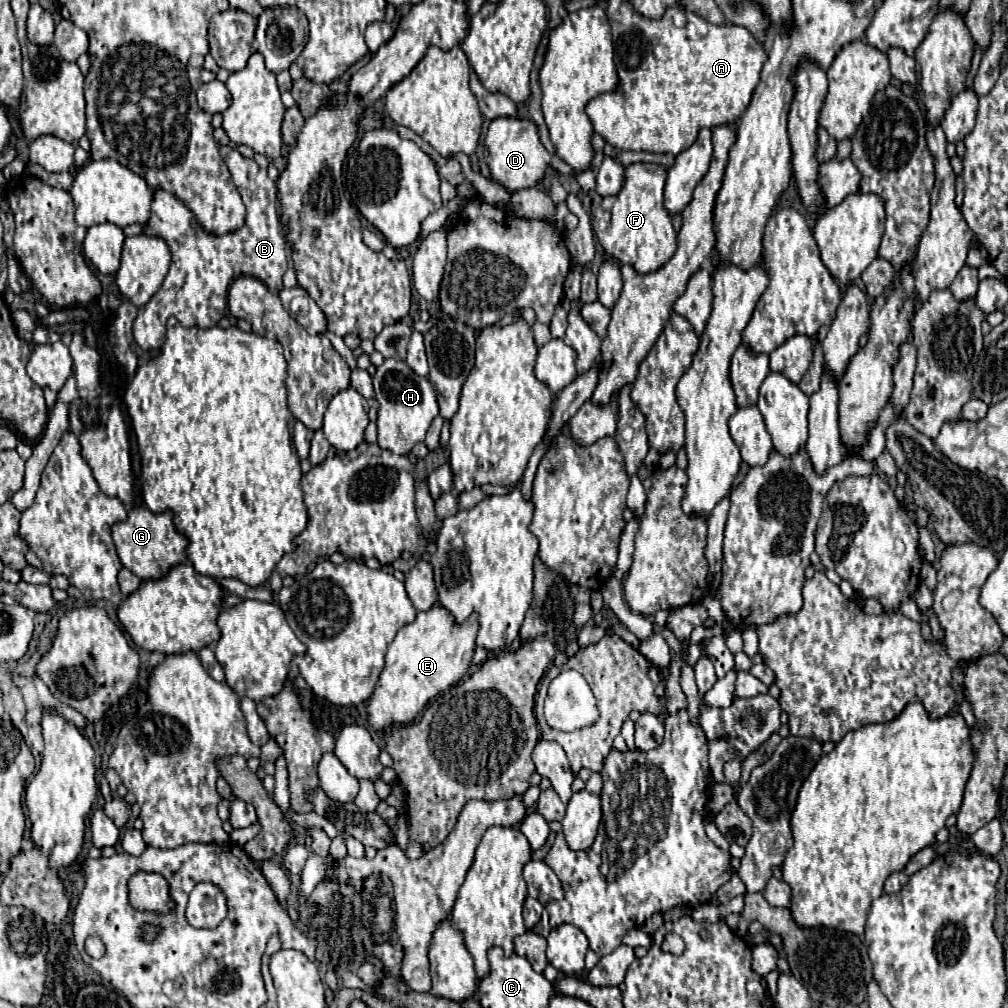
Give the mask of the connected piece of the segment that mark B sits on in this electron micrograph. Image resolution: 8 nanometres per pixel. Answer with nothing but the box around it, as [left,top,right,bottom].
[133,146,287,350]

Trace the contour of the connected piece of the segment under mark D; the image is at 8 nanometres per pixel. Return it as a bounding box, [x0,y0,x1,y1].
[485,118,575,194]

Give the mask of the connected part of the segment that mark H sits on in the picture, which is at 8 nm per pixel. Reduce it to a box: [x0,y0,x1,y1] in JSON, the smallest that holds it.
[373,358,439,454]

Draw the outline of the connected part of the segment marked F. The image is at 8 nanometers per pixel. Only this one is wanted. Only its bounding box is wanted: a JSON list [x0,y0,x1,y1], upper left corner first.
[593,164,677,274]

